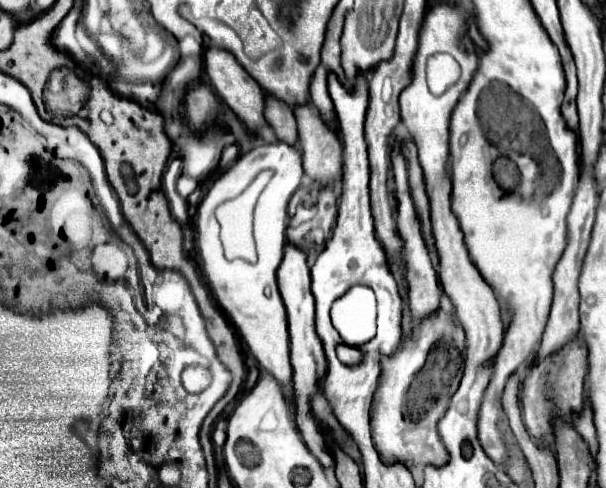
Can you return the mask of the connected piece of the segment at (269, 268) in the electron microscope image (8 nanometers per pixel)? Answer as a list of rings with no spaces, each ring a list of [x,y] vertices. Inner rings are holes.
[[[282,141],[272,145],[260,145],[242,155],[232,167],[228,167],[210,187],[208,195],[202,199],[196,211],[194,231],[196,231],[196,249],[202,259],[202,275],[206,275],[212,293],[216,295],[220,307],[230,317],[232,325],[238,329],[242,341],[248,345],[250,353],[258,359],[262,371],[274,375],[282,387],[286,397],[290,397],[290,333],[286,323],[286,309],[276,285],[276,269],[280,267],[284,245],[286,245],[286,227],[288,227],[288,201],[298,189],[302,181],[302,153],[298,147],[290,147]],[[272,169],[272,179],[266,189],[260,193],[258,203],[254,207],[254,239],[256,239],[256,253],[258,261],[248,263],[242,259],[228,261],[222,251],[222,243],[218,237],[218,221],[214,217],[214,209],[236,195],[240,195],[254,177],[264,171]]]

